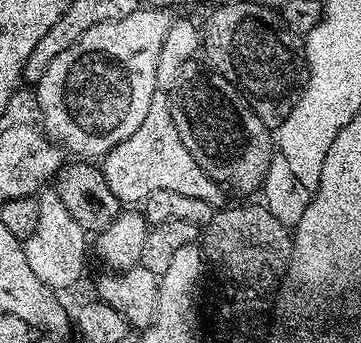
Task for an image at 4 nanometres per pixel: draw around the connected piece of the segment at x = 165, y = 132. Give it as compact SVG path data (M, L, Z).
M159 89L155 97L151 97L143 125L139 125L139 129L135 129L127 141L119 141L119 145L107 152L100 169L105 174L107 185L111 185L111 193L115 193L123 205L140 204L151 193L155 193L155 189L171 189L214 205L222 202L221 184L215 182L206 171L199 169L187 145L183 145L183 137L179 137L179 129L175 129L175 117L171 117L171 101L165 89Z

